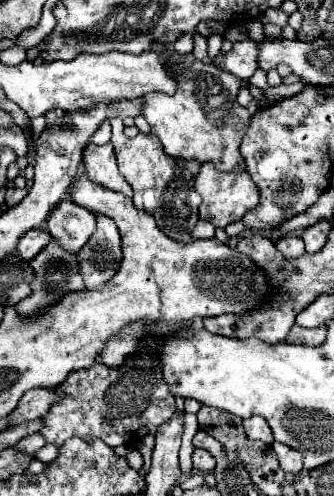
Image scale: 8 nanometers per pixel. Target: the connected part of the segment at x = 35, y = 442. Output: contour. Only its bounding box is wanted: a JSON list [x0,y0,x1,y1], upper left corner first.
[17,433,47,455]

